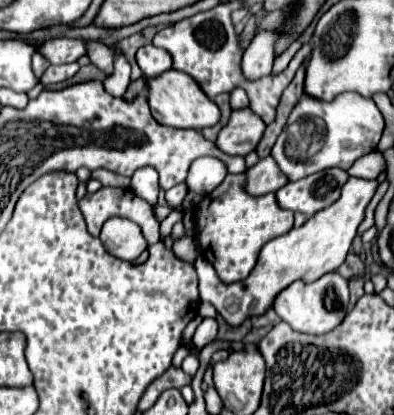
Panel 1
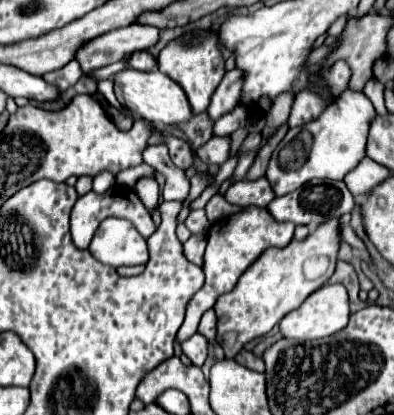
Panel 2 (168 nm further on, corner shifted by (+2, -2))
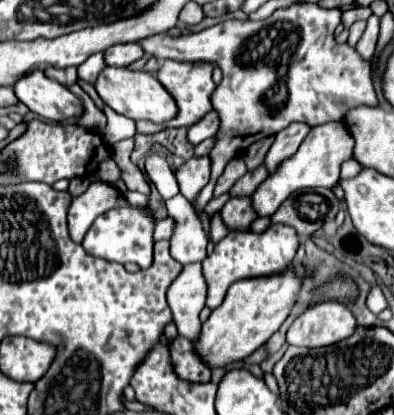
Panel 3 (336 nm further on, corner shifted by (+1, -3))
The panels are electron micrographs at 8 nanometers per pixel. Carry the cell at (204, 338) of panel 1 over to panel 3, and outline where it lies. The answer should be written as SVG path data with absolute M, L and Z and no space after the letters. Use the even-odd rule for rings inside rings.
M177 335L173 341L169 341L169 351L171 351L171 365L175 367L175 375L179 375L179 379L189 383L207 383L211 379L211 371L195 355L193 343L189 339Z

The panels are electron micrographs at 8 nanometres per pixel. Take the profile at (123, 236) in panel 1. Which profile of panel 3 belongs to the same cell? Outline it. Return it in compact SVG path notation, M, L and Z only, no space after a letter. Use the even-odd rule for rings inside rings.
M121 207L121 209L111 209L103 213L95 223L89 227L85 239L83 239L83 249L89 255L107 259L107 261L117 261L117 263L137 263L141 269L151 267L153 263L153 211L149 207Z

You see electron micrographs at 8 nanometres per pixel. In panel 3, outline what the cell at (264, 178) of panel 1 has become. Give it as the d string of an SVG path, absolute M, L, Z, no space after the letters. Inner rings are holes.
M233 197L221 209L221 219L229 231L249 231L249 225L255 221L255 211L249 197Z

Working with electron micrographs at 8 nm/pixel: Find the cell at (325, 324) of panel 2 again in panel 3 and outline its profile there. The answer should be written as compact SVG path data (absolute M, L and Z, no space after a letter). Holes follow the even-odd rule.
M325 301L301 313L287 331L287 343L297 347L327 347L351 337L357 329L353 313L337 301Z

